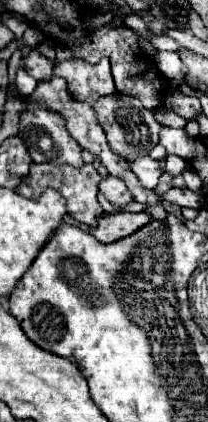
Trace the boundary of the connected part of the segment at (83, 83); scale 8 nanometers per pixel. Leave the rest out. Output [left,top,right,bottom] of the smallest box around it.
[54,57,116,105]

